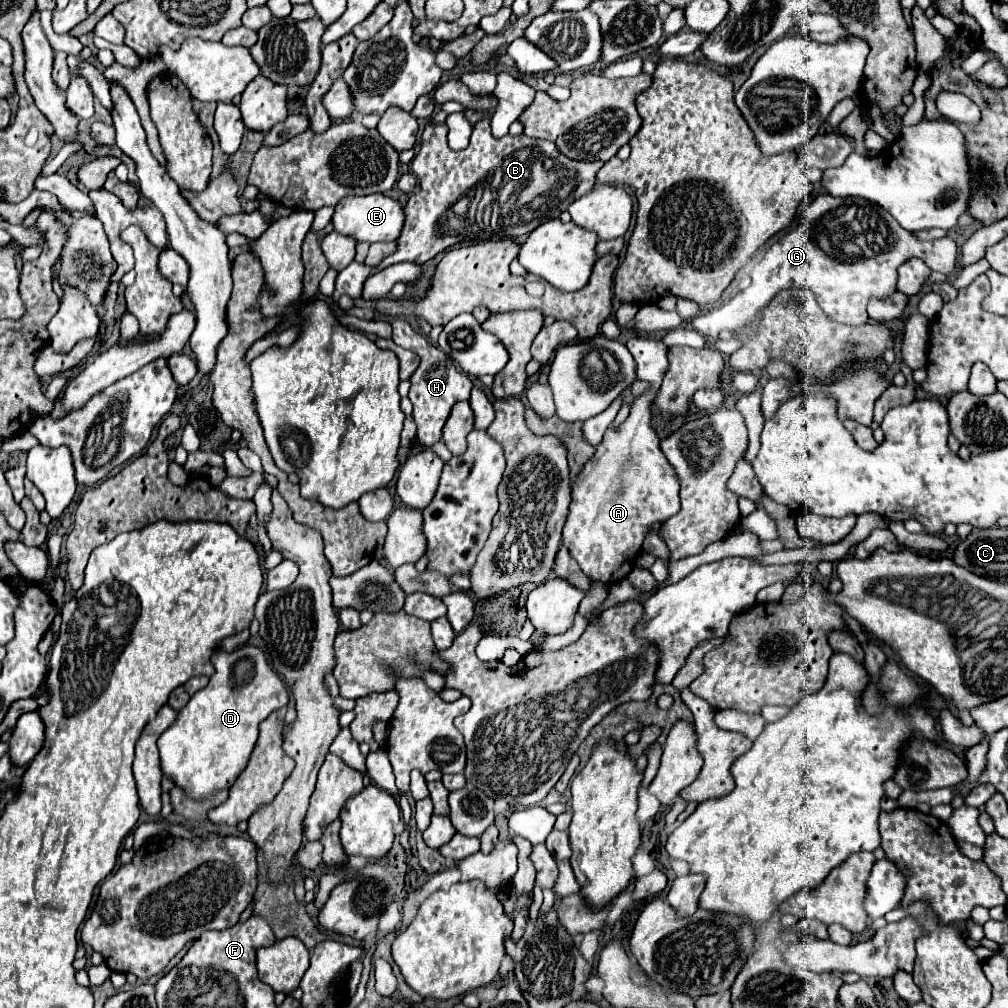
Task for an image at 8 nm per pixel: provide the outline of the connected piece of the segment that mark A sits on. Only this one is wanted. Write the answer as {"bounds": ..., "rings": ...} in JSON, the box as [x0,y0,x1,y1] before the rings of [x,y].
{"bounds":[563,338,679,584],"rings":[[[649,338],[629,340],[627,348],[637,362],[637,378],[643,382],[649,382],[649,388],[643,394],[639,394],[639,398],[633,400],[631,414],[621,426],[617,428],[609,426],[595,454],[585,462],[585,466],[577,474],[575,482],[571,484],[573,500],[571,500],[569,516],[563,528],[563,546],[567,546],[571,558],[579,564],[579,568],[591,580],[603,582],[603,584],[613,584],[623,580],[633,570],[633,564],[641,552],[641,544],[647,536],[647,530],[655,522],[665,522],[679,510],[679,480],[675,478],[671,464],[663,456],[659,448],[659,438],[651,426],[651,404],[667,372],[669,348],[661,340],[649,340]]]}

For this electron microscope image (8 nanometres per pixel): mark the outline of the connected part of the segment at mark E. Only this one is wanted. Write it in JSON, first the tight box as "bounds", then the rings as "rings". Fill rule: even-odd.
{"bounds":[333,194,405,242],"rings":[[[367,194],[367,196],[351,196],[351,198],[343,198],[343,202],[339,202],[335,206],[335,214],[333,214],[333,226],[335,232],[345,234],[355,238],[357,242],[393,242],[401,236],[405,224],[405,212],[399,200],[393,200],[385,194]]]}

